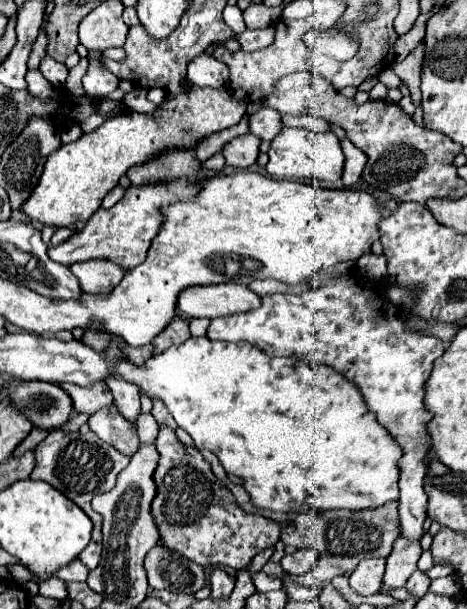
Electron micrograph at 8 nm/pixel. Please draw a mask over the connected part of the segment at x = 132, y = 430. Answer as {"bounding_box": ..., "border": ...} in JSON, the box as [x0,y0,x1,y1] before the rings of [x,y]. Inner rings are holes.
{"bounding_box":[88,405,140,457],"border":[[[116,405],[96,411],[90,417],[88,425],[100,439],[104,439],[106,443],[112,443],[112,447],[116,447],[120,453],[124,453],[128,457],[140,445],[138,435],[136,435],[136,427],[124,415],[120,415]]]}

